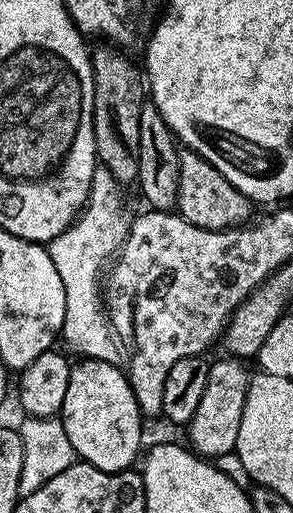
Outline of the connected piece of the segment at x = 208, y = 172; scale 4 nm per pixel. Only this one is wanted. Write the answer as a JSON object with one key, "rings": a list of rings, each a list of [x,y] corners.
{"rings":[[[184,148],[179,155],[179,178],[177,179],[177,199],[175,200],[179,216],[184,217],[193,227],[202,229],[234,229],[246,225],[252,220],[253,203],[217,167],[213,167],[201,155]]]}

